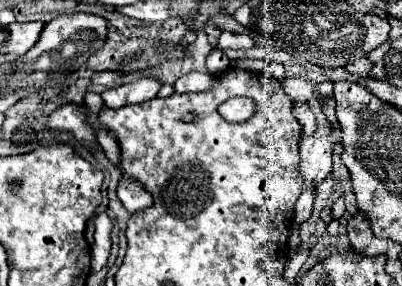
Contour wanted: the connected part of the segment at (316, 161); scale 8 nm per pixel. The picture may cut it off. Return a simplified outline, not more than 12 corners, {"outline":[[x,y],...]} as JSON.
{"outline":[[334,98],[324,100],[332,126],[326,138],[300,140],[302,188],[316,188],[332,172],[332,144],[340,142]]}

